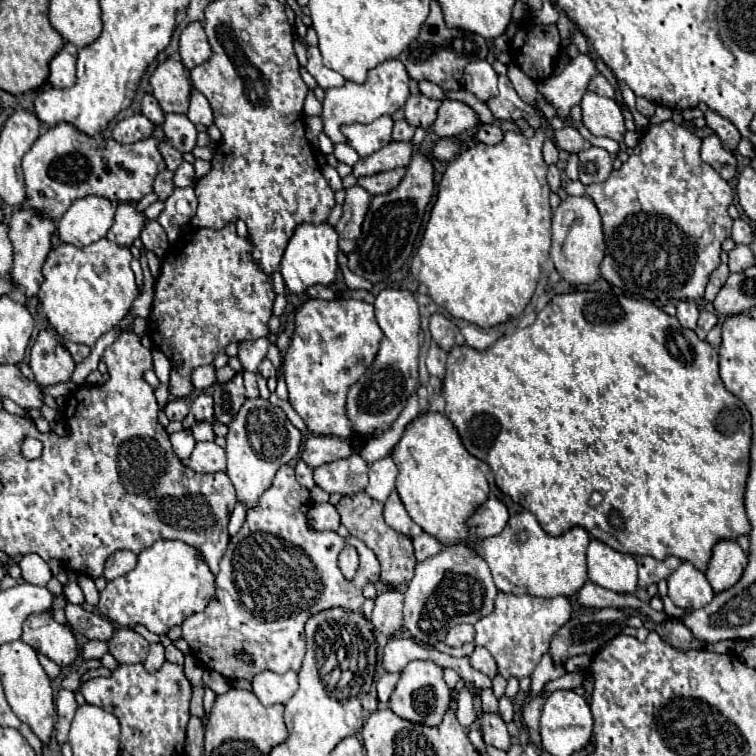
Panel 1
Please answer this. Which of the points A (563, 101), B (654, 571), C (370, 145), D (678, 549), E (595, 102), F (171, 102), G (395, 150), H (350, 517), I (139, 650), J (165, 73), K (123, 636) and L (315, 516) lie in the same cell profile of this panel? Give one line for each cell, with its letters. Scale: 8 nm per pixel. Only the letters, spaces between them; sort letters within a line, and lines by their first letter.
A
B
C
D
E
F J
G
H
I K
L

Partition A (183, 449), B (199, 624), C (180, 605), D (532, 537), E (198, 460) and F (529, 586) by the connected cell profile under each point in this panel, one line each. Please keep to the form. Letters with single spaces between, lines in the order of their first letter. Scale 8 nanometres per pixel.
A
B
C
D F
E

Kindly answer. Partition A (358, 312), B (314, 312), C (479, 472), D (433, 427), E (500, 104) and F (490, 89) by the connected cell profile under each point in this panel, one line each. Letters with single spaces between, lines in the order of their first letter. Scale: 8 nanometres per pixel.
A B
C D
E
F

